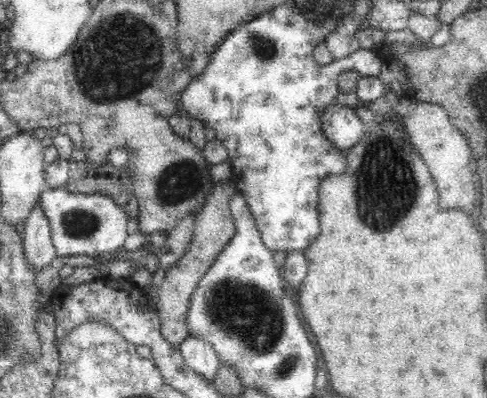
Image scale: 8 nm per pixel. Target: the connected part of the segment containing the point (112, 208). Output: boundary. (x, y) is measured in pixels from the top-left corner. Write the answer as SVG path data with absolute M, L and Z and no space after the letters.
M44 186L39 203L45 218L49 219L50 235L59 257L75 254L95 257L115 253L125 245L125 240L129 236L127 230L129 215L109 195L69 192L66 186L63 188Z

